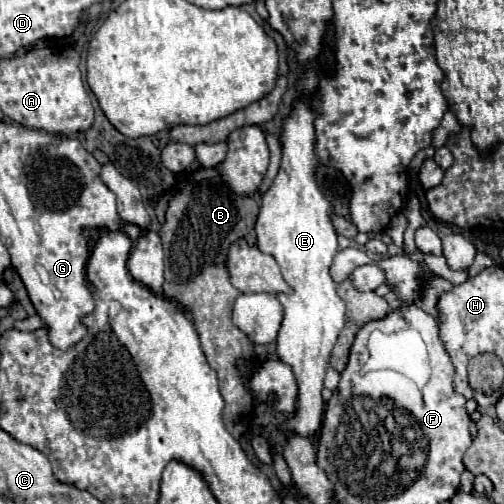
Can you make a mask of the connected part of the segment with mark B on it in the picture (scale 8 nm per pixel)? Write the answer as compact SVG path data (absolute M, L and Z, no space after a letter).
M195 166L185 186L169 200L167 222L159 232L167 254L163 294L193 314L201 348L209 366L219 378L219 390L225 400L223 422L235 438L239 438L247 428L253 406L251 392L243 384L241 372L237 370L237 360L251 358L255 352L253 342L231 320L233 302L241 292L229 280L227 250L241 238L247 240L247 244L255 244L253 226L257 220L257 210L259 204L249 196L235 194L227 182L223 182L217 168Z

